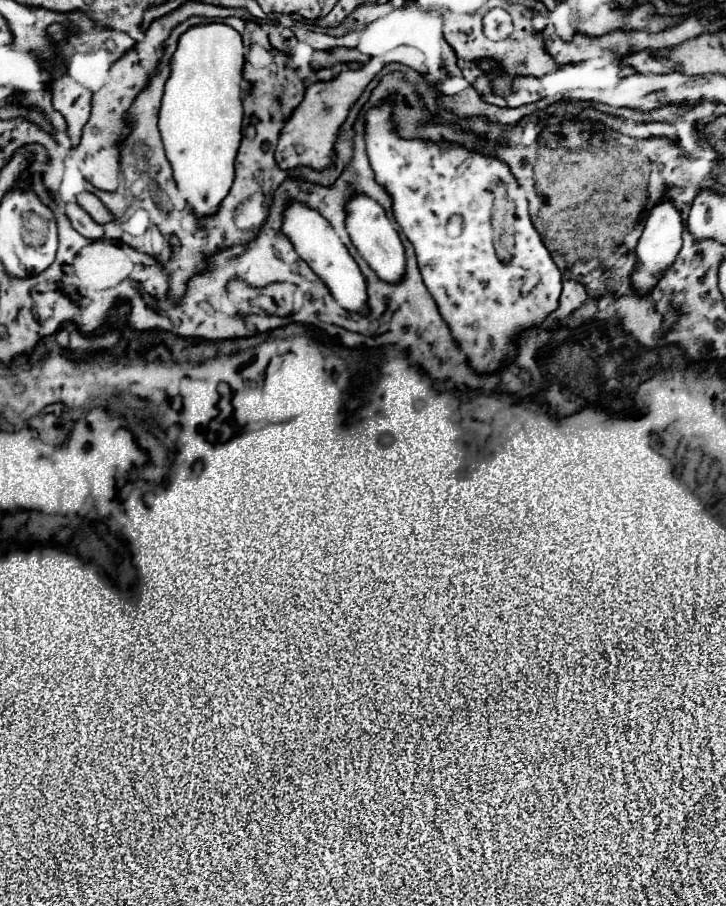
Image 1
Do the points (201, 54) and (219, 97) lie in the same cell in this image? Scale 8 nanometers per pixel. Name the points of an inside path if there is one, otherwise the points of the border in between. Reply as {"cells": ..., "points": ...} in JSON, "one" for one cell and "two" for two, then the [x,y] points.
{"cells":"one","points":[[211,77]]}

